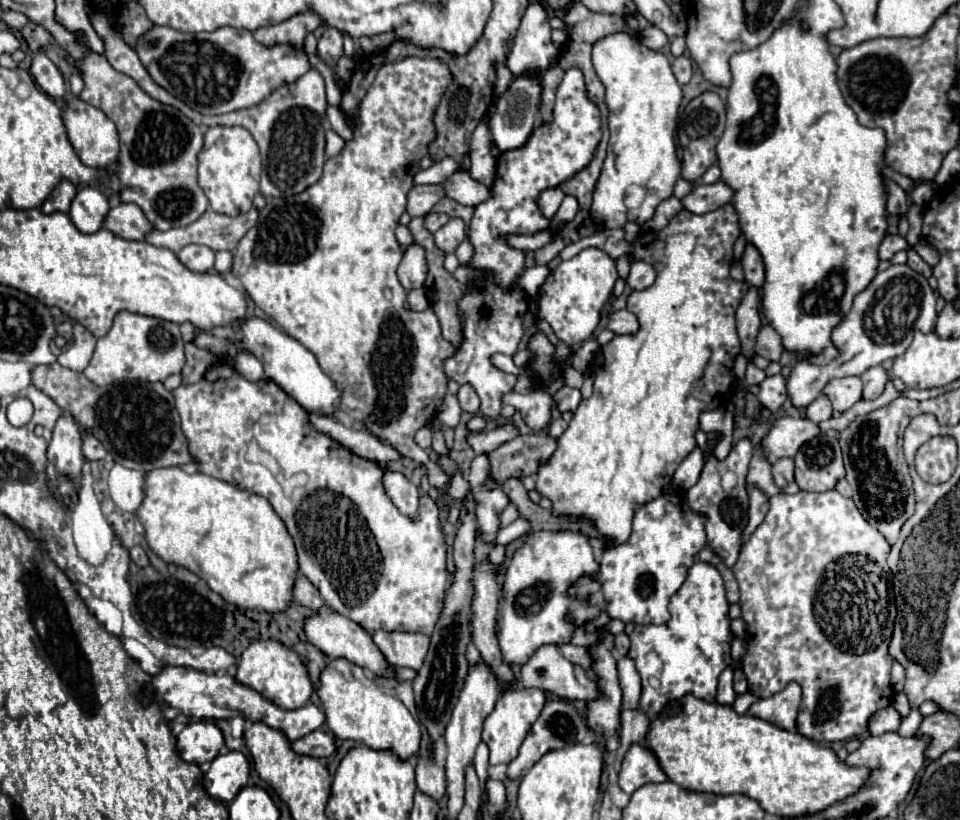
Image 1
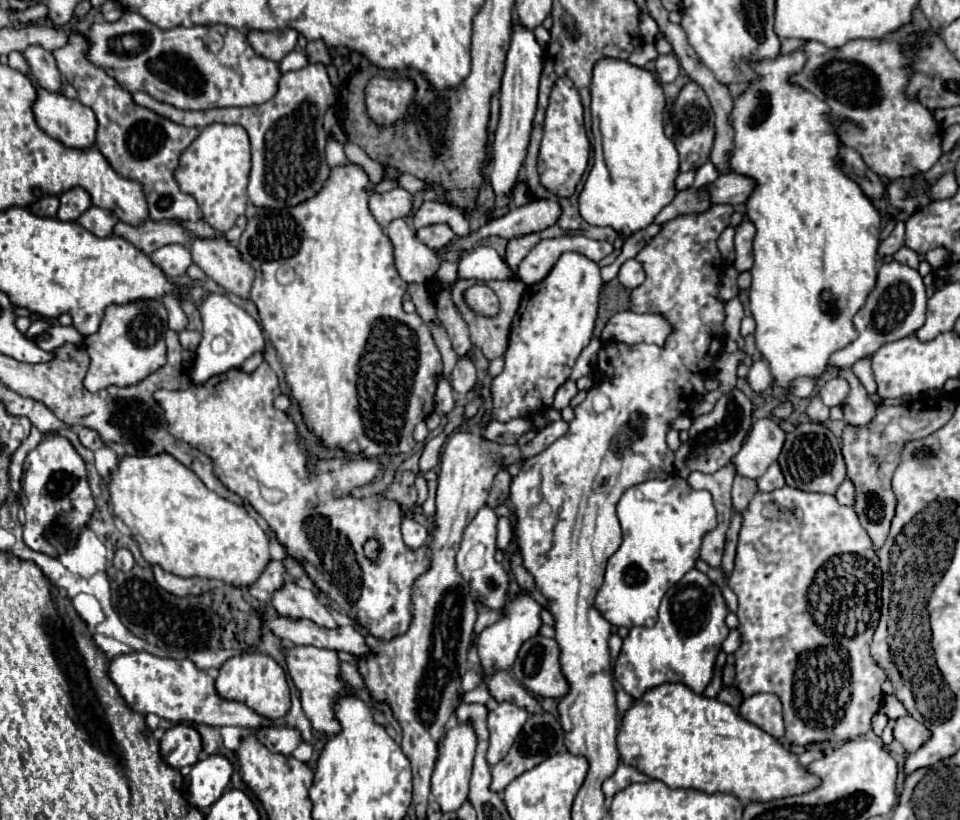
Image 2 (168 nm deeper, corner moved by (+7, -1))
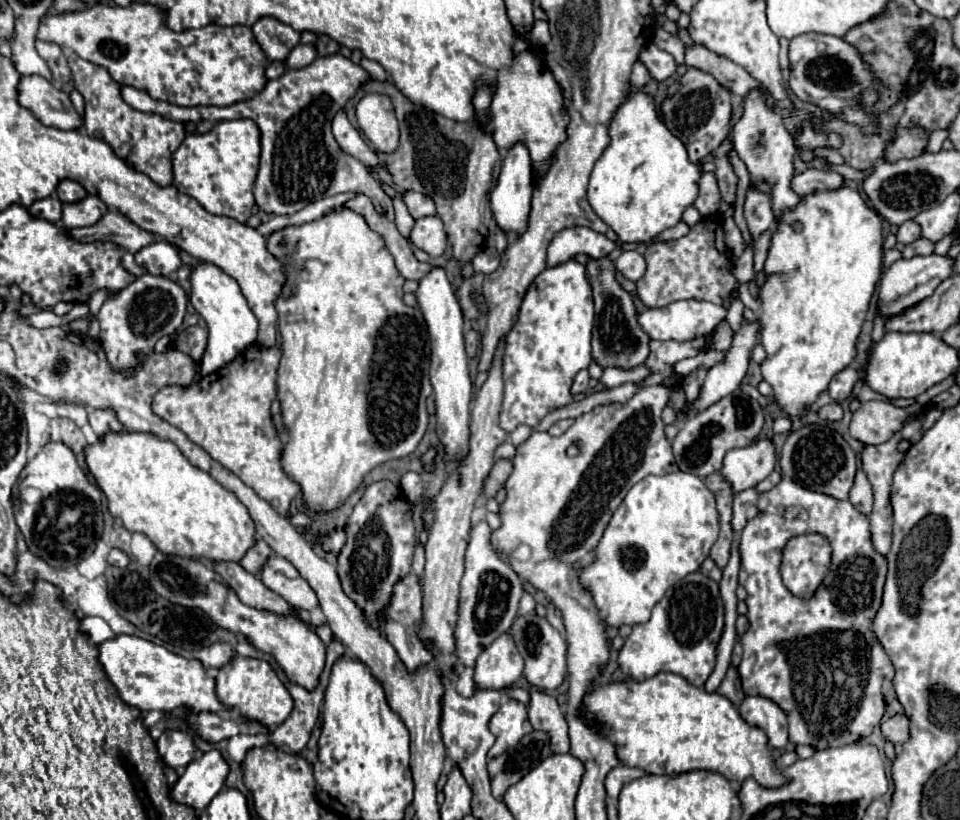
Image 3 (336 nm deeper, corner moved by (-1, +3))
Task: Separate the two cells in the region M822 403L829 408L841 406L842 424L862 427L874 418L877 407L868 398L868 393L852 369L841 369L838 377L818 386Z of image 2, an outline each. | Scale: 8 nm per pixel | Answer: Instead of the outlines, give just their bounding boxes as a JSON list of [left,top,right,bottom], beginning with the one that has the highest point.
[[839,369,877,427],[818,375,850,408]]

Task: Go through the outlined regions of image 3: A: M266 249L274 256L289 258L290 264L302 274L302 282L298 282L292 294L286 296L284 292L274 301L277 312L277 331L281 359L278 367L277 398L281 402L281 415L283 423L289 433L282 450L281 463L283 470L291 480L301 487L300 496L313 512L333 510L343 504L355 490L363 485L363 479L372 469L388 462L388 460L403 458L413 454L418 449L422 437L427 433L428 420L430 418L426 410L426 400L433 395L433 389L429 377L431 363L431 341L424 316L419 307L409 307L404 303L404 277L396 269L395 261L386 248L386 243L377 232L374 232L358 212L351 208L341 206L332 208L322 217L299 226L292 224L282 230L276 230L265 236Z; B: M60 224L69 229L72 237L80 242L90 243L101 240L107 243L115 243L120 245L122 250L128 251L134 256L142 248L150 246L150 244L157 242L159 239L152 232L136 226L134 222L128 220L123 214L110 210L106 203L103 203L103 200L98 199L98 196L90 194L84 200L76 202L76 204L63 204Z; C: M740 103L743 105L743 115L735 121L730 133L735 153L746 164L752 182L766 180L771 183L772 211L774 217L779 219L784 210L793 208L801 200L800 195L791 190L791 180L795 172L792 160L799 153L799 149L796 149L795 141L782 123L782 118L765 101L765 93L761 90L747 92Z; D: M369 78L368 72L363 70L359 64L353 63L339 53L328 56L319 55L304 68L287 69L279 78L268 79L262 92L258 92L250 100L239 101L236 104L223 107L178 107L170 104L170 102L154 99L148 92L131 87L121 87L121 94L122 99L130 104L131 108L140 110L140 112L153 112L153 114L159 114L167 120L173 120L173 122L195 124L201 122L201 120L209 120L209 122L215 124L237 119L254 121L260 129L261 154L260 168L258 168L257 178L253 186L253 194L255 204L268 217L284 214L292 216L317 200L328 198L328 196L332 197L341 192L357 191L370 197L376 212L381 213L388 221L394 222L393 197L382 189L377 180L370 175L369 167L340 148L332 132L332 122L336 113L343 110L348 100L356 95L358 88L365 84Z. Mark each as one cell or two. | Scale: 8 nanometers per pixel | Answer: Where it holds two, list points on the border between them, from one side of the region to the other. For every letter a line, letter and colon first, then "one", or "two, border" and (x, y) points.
A: one
B: two, border (109, 209), (94, 223), (85, 227), (71, 227), (69, 229)
C: one
D: one

